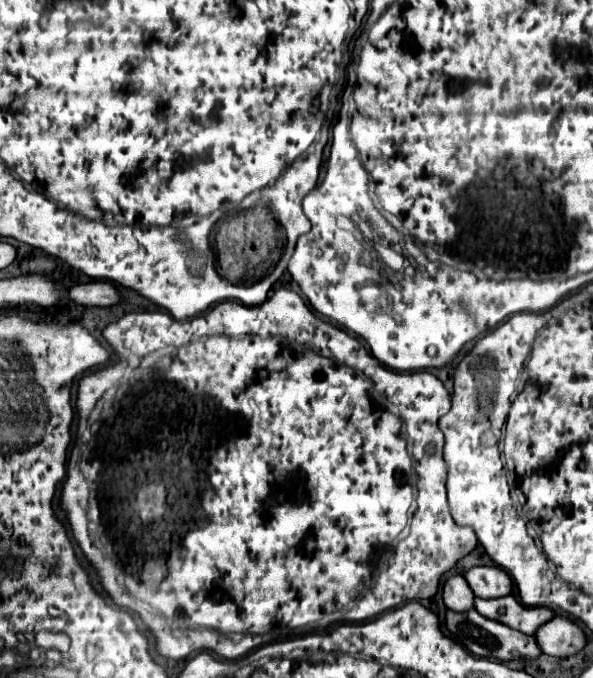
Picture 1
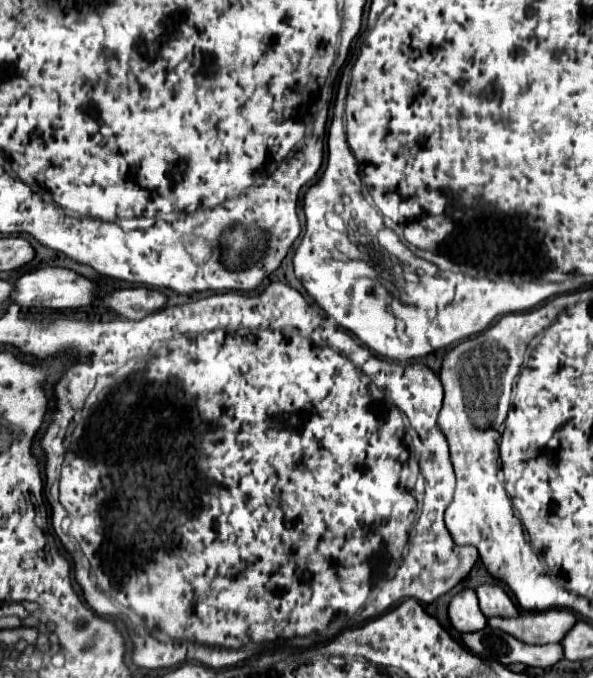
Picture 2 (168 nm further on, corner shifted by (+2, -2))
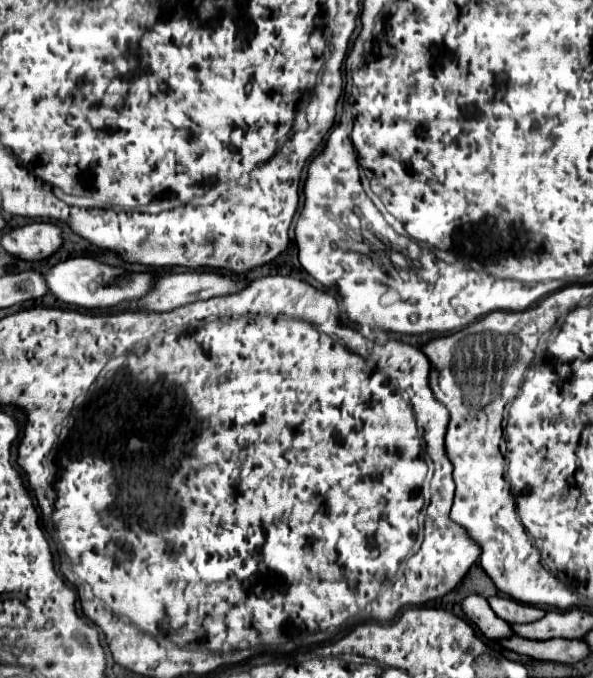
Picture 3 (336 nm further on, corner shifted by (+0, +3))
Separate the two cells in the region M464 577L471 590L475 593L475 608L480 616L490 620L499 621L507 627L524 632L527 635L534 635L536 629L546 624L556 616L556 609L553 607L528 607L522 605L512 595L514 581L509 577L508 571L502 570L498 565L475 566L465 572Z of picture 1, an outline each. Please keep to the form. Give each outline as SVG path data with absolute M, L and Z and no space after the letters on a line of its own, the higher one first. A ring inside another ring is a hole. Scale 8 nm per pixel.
M498 565L475 566L465 572L464 577L476 598L491 600L512 595L514 581L509 577L508 571L502 570Z
M513 595L491 600L475 599L475 608L480 616L499 621L507 627L534 635L536 629L556 616L553 607L528 607L522 605Z

